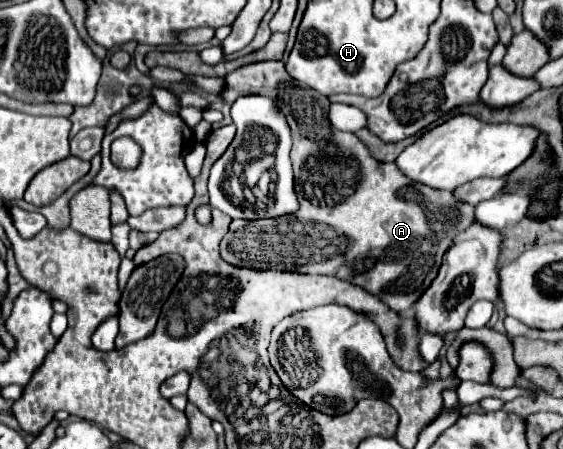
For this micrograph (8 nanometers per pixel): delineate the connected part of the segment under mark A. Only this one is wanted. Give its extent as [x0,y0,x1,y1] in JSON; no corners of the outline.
[223,61,473,311]

